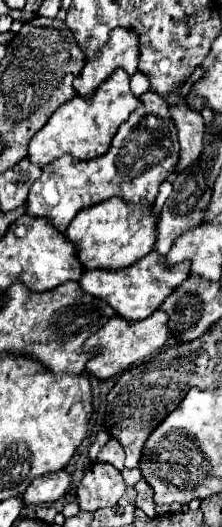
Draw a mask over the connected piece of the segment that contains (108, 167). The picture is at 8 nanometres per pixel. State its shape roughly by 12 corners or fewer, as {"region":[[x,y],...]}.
{"region":[[148,91],[108,153],[64,155],[30,187],[26,215],[64,233],[110,197],[152,207],[180,145]]}

